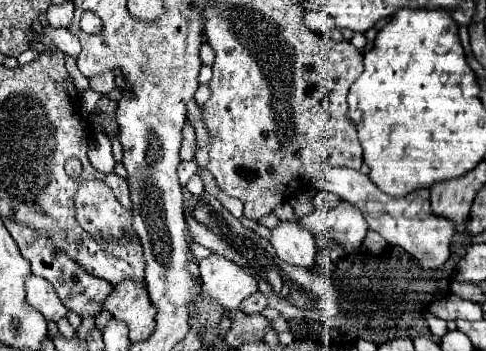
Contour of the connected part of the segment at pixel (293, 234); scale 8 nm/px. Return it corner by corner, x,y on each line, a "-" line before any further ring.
279,223
271,233
271,245
281,261
311,269
315,263
315,239
297,223

